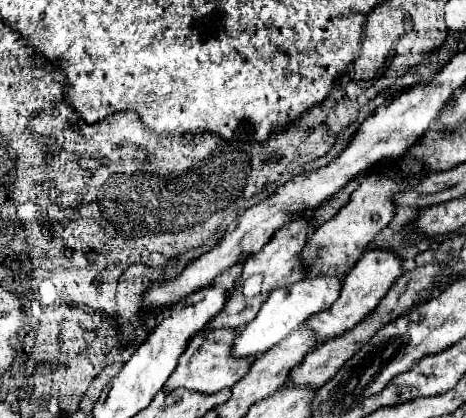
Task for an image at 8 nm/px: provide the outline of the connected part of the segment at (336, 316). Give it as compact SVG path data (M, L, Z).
M369 249L361 255L361 259L355 263L355 267L345 275L345 283L341 289L339 299L327 309L317 315L313 315L307 325L319 333L319 339L333 339L335 335L341 335L343 331L355 327L363 315L371 313L381 297L389 291L391 283L401 275L401 259L393 249Z

